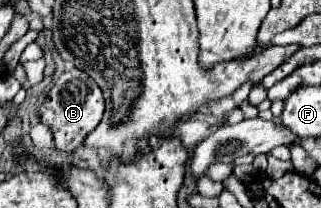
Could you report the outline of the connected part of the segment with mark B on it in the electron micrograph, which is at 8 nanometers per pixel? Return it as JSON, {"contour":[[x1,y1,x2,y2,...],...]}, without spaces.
{"contour":[[69,66,59,76,59,80,55,80,45,102,47,102,47,110,41,114,41,120,43,124,51,128,57,150,67,150,67,152,73,152,81,146,83,138,99,126,103,110,105,110,101,88,83,70,73,68,73,66]]}

